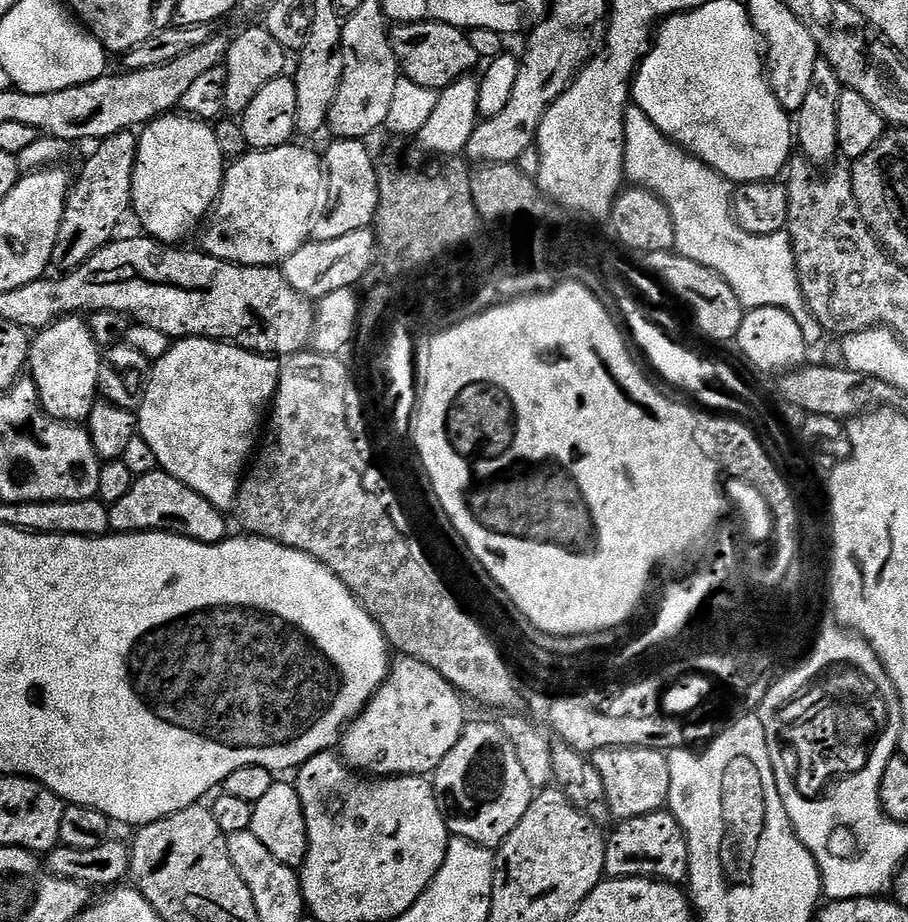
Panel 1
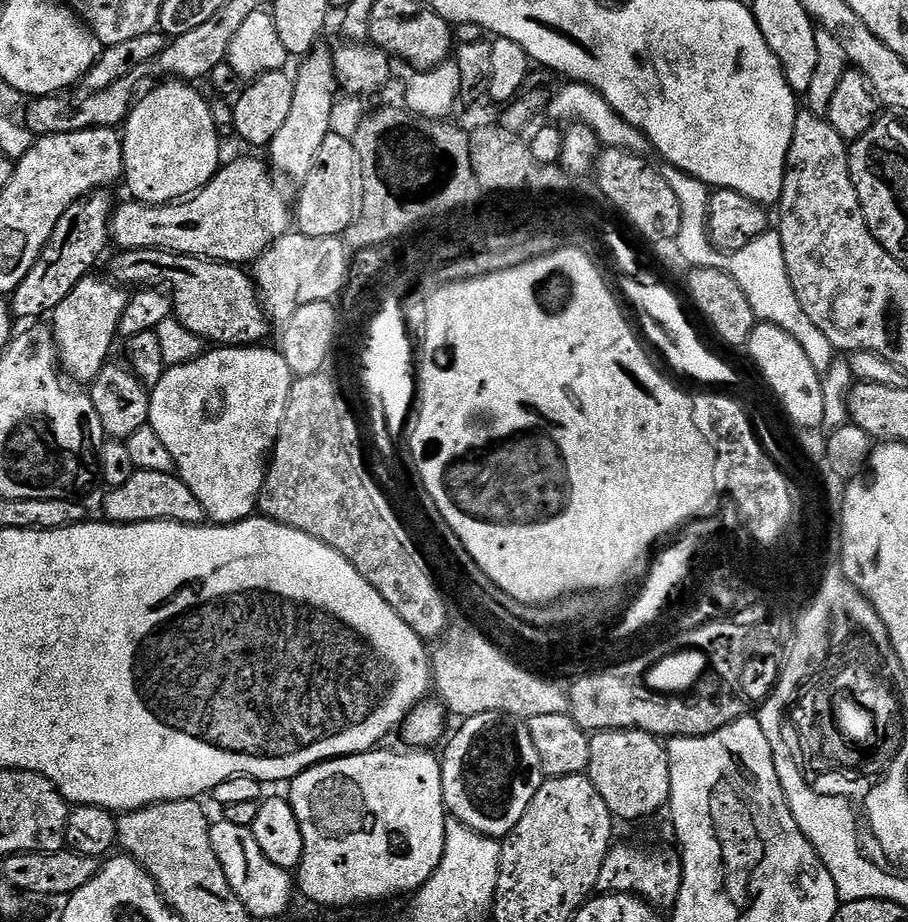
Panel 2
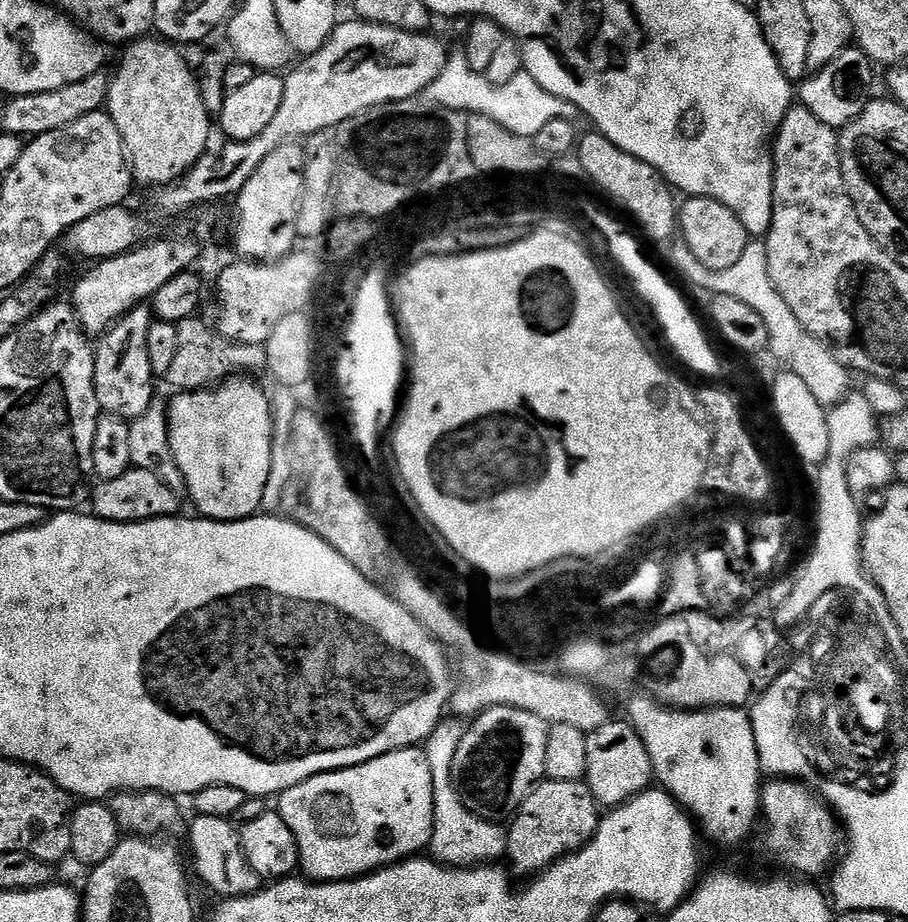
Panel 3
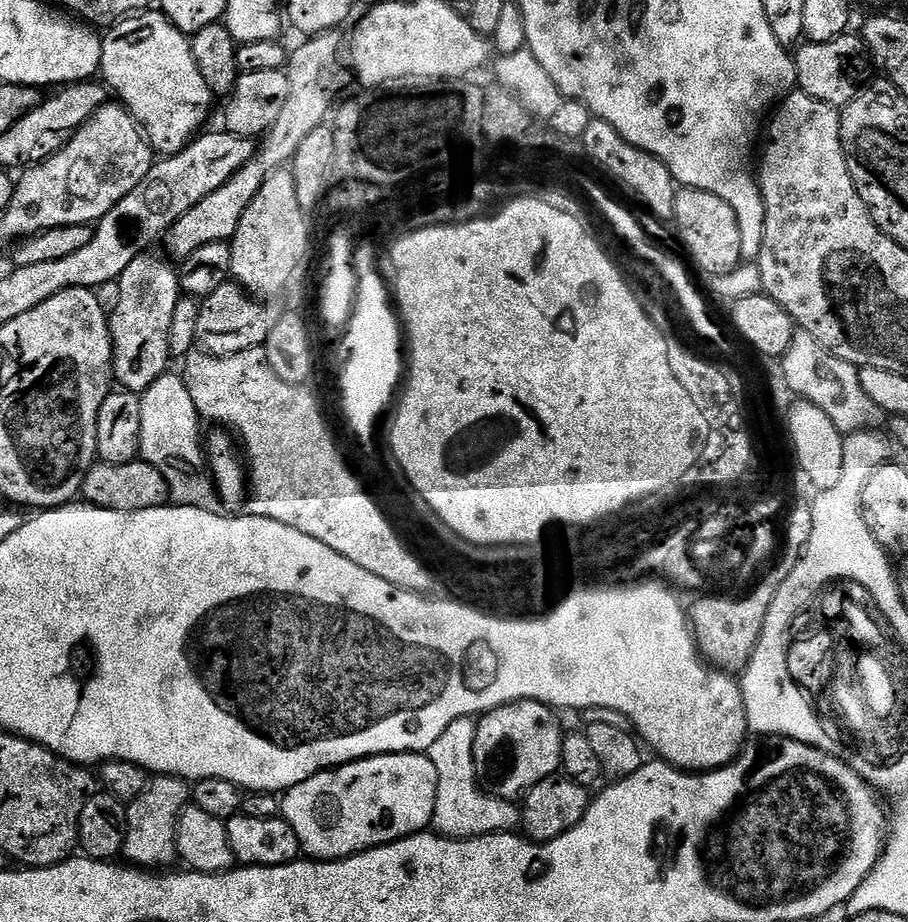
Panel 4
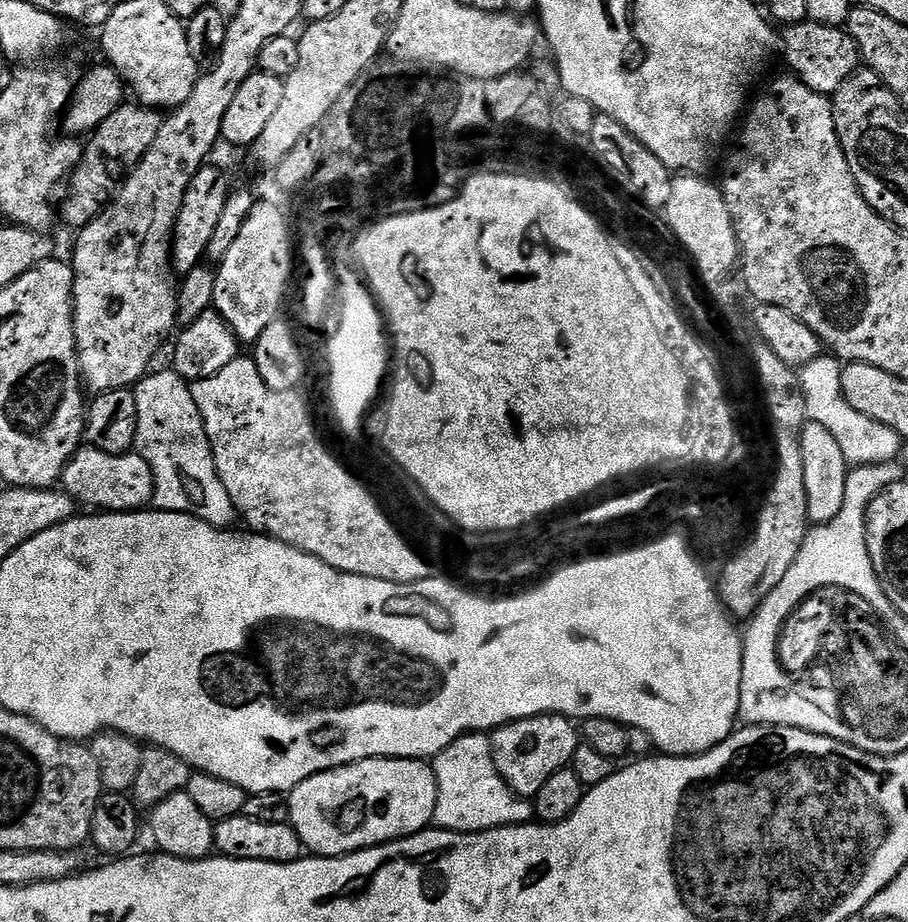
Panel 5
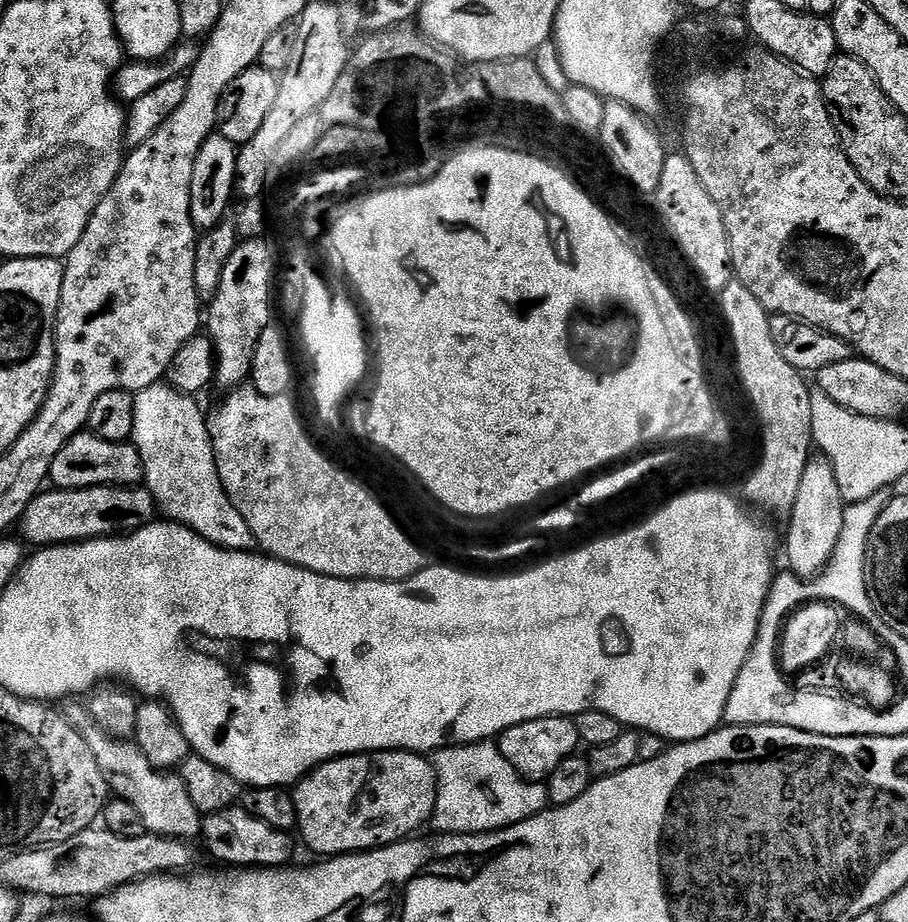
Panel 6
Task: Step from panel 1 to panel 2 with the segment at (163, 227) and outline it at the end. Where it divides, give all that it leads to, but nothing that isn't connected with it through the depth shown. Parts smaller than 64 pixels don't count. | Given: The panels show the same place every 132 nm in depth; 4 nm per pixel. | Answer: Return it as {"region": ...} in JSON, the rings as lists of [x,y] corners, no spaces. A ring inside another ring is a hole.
{"region":[[[175,82],[176,84],[164,84],[161,88],[156,88],[153,92],[148,92],[144,97],[137,99],[132,105],[131,112],[128,113],[127,120],[122,125],[122,139],[124,141],[124,174],[123,183],[128,183],[128,188],[132,191],[131,199],[141,204],[171,204],[179,202],[206,187],[208,183],[216,177],[217,172],[222,167],[222,159],[220,160],[220,143],[222,137],[216,131],[214,126],[214,118],[212,117],[211,103],[206,99],[203,100],[198,93],[195,92],[193,85],[188,82]]]}

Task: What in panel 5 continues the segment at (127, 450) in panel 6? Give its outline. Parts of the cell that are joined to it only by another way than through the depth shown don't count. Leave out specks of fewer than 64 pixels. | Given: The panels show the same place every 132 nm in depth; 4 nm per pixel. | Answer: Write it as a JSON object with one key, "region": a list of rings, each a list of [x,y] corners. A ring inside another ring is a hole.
{"region":[[[81,446],[64,467],[62,488],[77,505],[84,507],[85,504],[88,510],[99,510],[101,513],[139,512],[152,504],[154,474],[135,451],[115,456],[91,446]]]}

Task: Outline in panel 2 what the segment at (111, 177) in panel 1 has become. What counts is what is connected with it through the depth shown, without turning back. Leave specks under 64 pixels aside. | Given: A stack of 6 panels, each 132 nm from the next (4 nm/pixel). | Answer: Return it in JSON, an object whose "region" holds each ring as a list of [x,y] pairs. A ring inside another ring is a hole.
{"region":[[[97,190],[89,192],[78,202],[58,218],[58,226],[50,234],[50,242],[42,250],[38,262],[26,274],[26,278],[20,283],[15,292],[10,296],[10,307],[13,317],[17,321],[36,322],[39,316],[51,317],[53,310],[60,305],[62,298],[78,286],[89,275],[88,272],[100,260],[104,247],[110,244],[110,225],[112,223],[111,191]]]}

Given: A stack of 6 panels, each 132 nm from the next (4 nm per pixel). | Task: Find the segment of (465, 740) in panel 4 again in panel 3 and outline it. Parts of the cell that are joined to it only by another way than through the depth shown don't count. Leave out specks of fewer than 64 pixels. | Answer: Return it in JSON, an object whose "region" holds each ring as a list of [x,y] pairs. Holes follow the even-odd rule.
{"region":[[[444,718],[426,741],[428,765],[432,767],[434,778],[434,830],[430,852],[439,863],[449,866],[488,866],[507,853],[508,834],[503,823],[495,824],[494,821],[471,812],[464,805],[465,797],[454,779],[454,769],[458,746],[465,731],[466,724],[463,719]]]}

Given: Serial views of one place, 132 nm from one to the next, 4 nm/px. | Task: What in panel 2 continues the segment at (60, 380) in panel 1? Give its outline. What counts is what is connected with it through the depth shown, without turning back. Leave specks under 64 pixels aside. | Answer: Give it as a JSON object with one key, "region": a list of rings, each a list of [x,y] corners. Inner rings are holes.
{"region":[[[86,278],[62,298],[50,317],[52,335],[56,337],[56,349],[60,352],[60,366],[65,377],[91,385],[93,380],[109,363],[112,343],[118,340],[120,319],[130,299],[129,293],[111,279],[92,280]]]}

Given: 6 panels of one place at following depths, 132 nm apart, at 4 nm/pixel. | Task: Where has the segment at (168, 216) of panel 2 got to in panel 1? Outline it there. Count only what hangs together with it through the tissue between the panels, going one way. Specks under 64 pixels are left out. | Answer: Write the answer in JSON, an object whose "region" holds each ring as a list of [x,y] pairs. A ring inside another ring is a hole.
{"region":[[[296,143],[250,150],[227,165],[216,207],[209,212],[202,228],[202,248],[209,256],[231,264],[242,264],[245,268],[271,268],[283,265],[284,260],[294,254],[294,250],[308,243],[312,222],[321,211],[326,196],[326,173],[321,153],[311,152]]]}

